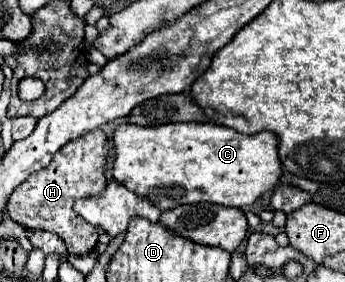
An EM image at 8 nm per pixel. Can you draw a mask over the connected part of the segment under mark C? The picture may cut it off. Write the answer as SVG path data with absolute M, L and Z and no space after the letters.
M124 123L114 129L112 141L116 151L112 179L138 197L148 199L160 211L168 211L184 203L218 203L224 207L246 207L252 205L262 193L274 189L282 175L282 163L278 159L278 139L268 131L242 135L230 127L214 123L168 123L158 127Z

